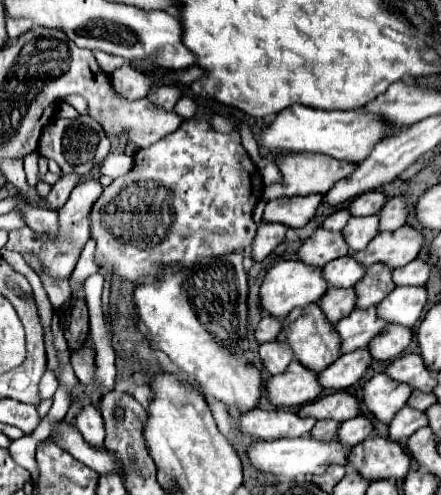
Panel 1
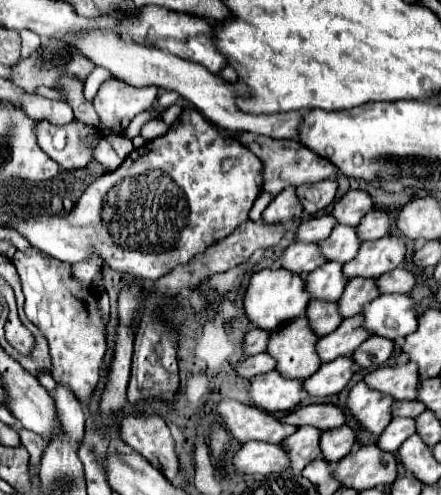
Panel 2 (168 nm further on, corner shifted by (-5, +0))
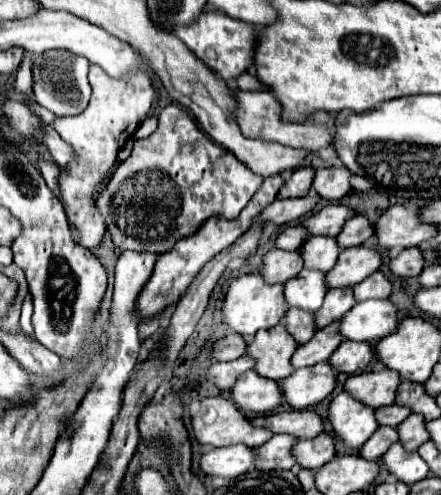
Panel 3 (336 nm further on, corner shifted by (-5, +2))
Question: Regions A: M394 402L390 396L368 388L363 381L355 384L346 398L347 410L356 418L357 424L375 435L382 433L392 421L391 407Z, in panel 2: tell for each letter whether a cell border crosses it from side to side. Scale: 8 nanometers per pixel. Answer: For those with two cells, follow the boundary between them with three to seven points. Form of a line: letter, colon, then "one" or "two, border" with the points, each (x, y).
A: one

